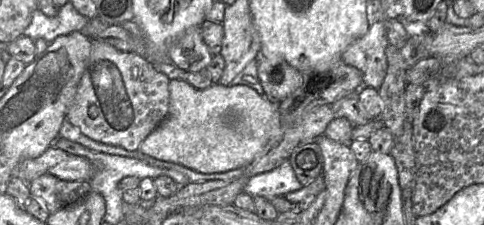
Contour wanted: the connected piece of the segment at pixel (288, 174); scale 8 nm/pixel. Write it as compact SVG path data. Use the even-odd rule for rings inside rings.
M286 160L270 171L249 177L245 184L245 192L251 196L263 196L270 201L277 196L300 190L302 187L290 160Z

